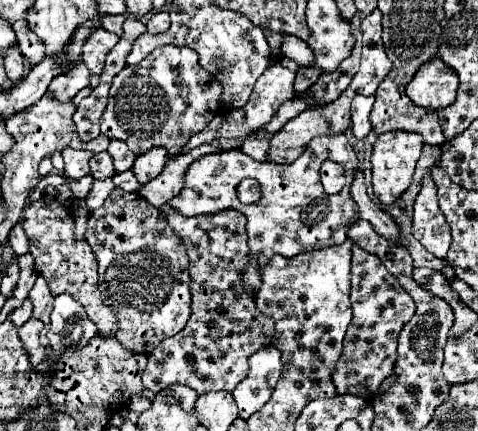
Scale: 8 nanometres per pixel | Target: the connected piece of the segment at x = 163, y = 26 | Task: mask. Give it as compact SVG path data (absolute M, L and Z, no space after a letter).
M166 11L154 13L154 15L146 21L146 27L148 27L148 33L152 33L152 35L164 33L164 31L168 31L168 27L170 27L170 15L168 15Z

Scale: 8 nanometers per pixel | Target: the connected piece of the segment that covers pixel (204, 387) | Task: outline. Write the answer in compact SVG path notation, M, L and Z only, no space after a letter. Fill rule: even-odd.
M162 205L168 223L180 235L190 257L192 315L182 333L160 341L148 355L148 367L142 373L144 387L160 393L172 383L190 385L198 393L234 391L248 375L248 357L272 343L274 321L258 311L254 297L244 291L242 273L248 263L246 217L235 209L226 209L205 217L182 217L170 205Z

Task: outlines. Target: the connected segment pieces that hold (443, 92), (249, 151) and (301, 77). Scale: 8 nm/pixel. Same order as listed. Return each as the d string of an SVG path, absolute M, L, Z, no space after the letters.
M440 57L418 67L414 79L406 87L406 95L420 107L442 109L456 99L458 75Z
M246 137L244 145L242 145L242 153L246 153L248 157L252 157L254 161L266 161L266 151L270 147L268 139L254 139L254 137Z
M300 67L296 73L296 81L294 81L294 93L302 95L310 89L310 85L316 83L316 79L320 77L320 69L304 69Z

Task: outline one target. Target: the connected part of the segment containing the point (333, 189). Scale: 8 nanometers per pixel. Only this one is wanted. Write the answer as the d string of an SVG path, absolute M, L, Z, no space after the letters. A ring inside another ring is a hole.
M326 161L320 169L320 175L322 175L322 185L324 185L326 193L340 193L342 187L346 185L344 169L342 169L342 165L338 165L334 161Z

